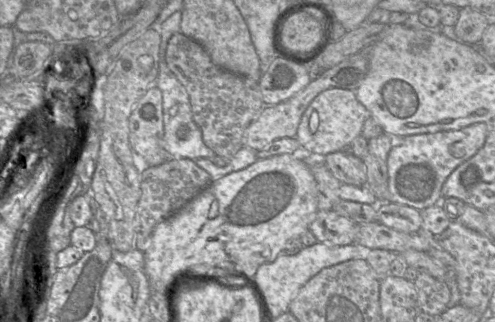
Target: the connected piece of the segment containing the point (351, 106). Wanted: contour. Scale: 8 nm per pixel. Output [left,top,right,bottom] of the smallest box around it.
[297,88,370,157]

